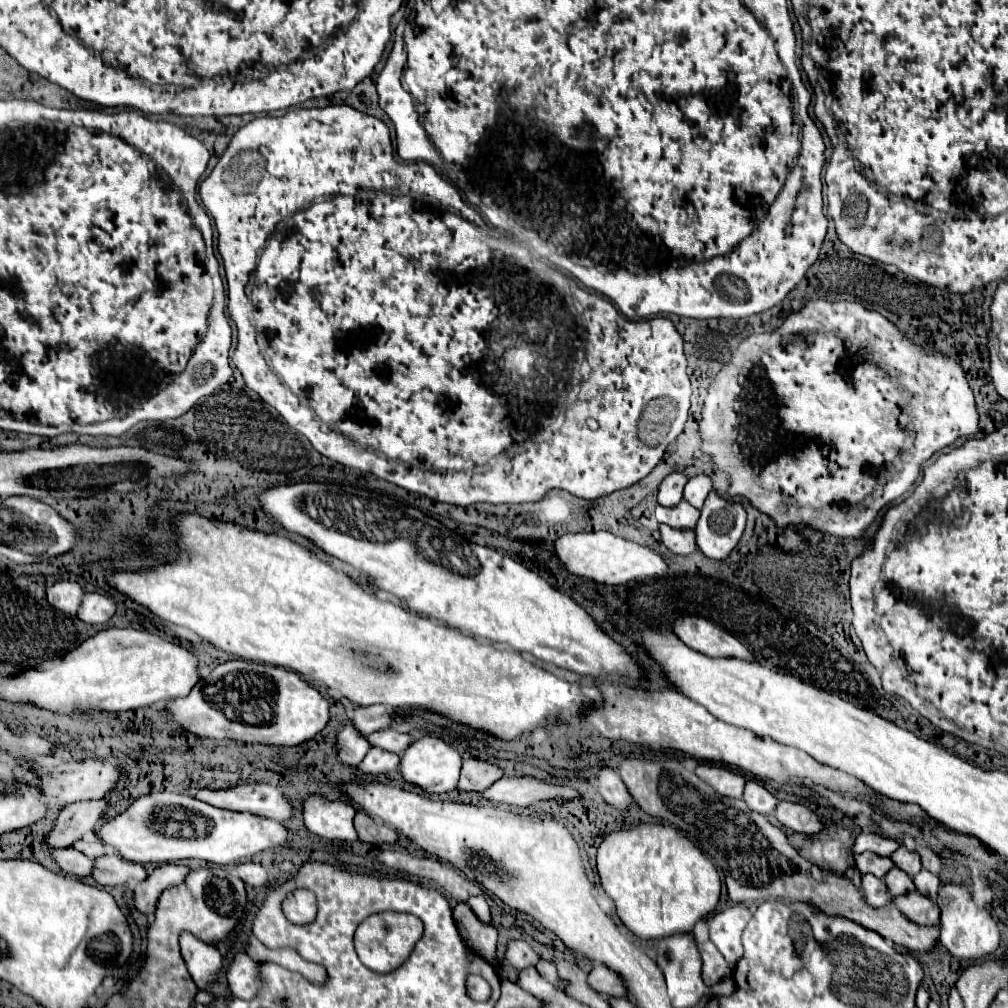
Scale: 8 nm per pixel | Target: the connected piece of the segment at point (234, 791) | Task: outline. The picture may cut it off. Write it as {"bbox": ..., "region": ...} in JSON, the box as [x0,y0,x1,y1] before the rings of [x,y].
{"bbox":[190,783,292,821],"region":[[[266,783],[254,785],[238,785],[224,791],[210,789],[192,789],[190,795],[222,809],[232,811],[248,811],[252,815],[264,815],[274,821],[284,821],[292,815],[286,799],[276,791],[276,787]]]}

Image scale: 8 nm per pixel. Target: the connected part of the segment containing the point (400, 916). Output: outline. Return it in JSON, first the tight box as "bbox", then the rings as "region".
{"bbox":[354,913,424,973],"region":[[[378,913],[378,915],[370,915],[358,929],[356,929],[356,937],[354,937],[354,945],[356,945],[356,953],[360,957],[360,961],[376,971],[376,973],[390,973],[394,971],[398,965],[402,965],[408,955],[412,953],[414,945],[418,943],[418,939],[422,937],[424,925],[418,917],[408,915],[408,913]]]}

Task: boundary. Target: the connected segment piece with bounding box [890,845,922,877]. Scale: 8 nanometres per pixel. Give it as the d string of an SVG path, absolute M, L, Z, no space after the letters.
M904 845L898 847L898 849L892 853L890 859L894 861L894 865L896 865L898 869L906 871L910 877L914 877L914 875L922 869L922 865L920 865L920 855L918 855L916 851L906 849Z

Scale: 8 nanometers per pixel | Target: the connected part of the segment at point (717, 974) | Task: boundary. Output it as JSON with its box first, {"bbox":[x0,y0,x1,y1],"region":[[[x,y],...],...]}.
{"bbox":[698,941,730,985],"region":[[[712,941],[698,945],[700,957],[702,957],[702,979],[706,985],[718,983],[726,973],[730,973],[730,965],[724,961],[722,953],[714,947]]]}

